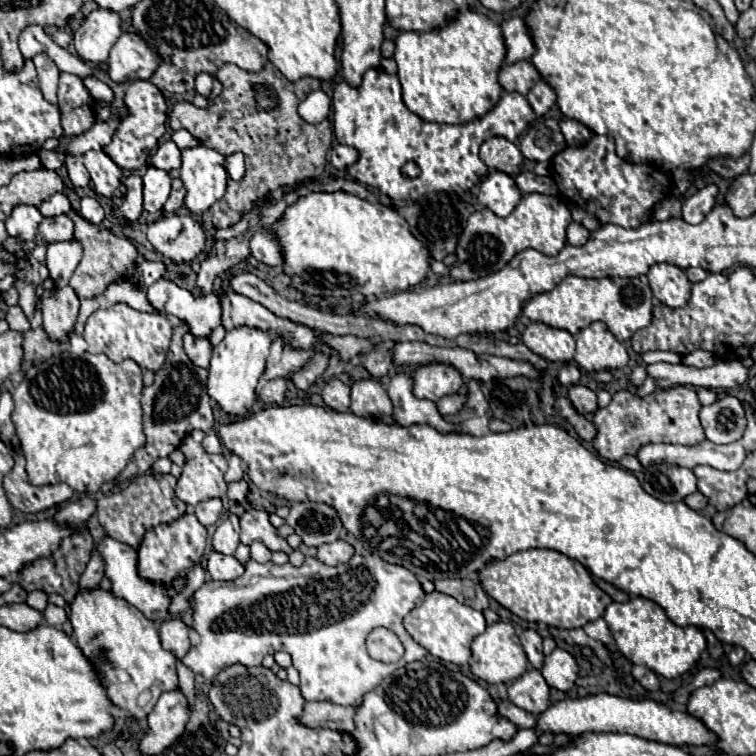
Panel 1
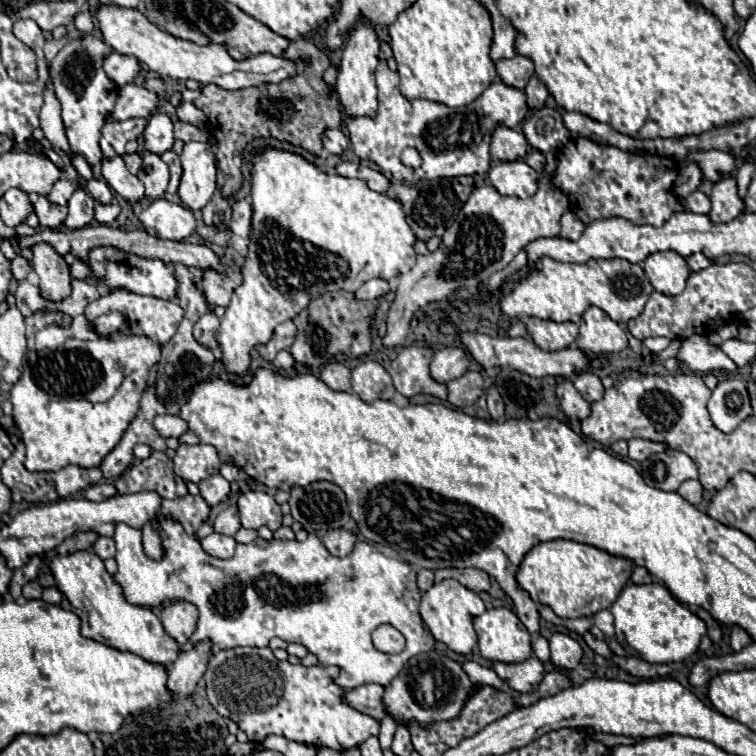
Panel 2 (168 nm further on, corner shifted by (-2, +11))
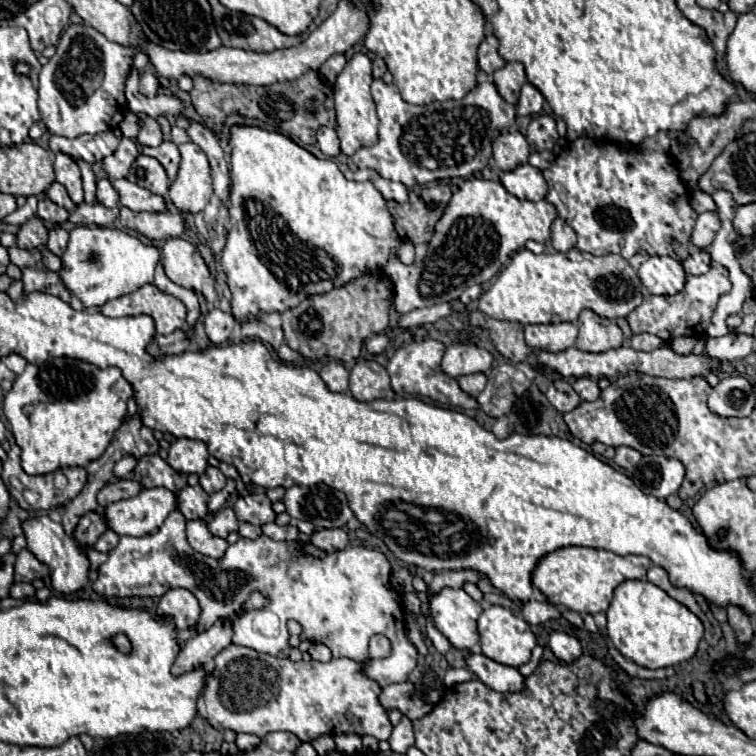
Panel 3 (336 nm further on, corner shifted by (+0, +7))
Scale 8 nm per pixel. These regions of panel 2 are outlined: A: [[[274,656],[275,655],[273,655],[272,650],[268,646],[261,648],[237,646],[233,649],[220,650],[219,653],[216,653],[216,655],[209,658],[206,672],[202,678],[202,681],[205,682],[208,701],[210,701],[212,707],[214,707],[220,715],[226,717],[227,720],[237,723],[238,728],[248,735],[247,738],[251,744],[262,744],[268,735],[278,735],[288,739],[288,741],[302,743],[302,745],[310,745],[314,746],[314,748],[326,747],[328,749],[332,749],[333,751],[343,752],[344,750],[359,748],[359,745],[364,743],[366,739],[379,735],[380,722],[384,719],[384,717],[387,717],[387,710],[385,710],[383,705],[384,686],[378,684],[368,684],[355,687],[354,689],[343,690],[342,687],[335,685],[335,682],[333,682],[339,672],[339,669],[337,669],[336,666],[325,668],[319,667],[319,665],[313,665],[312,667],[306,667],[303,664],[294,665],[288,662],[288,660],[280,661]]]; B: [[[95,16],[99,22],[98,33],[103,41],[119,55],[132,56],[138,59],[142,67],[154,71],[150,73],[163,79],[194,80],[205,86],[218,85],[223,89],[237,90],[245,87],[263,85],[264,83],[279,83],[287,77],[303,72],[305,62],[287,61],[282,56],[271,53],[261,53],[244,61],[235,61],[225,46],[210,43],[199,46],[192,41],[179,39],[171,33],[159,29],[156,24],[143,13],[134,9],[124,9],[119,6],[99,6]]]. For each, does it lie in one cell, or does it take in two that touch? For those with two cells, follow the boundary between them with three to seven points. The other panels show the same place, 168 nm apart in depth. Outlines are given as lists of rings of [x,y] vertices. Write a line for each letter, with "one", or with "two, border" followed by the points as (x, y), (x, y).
A: two, border (343, 690), (341, 698), (346, 703), (359, 712), (372, 716), (379, 722)
B: one

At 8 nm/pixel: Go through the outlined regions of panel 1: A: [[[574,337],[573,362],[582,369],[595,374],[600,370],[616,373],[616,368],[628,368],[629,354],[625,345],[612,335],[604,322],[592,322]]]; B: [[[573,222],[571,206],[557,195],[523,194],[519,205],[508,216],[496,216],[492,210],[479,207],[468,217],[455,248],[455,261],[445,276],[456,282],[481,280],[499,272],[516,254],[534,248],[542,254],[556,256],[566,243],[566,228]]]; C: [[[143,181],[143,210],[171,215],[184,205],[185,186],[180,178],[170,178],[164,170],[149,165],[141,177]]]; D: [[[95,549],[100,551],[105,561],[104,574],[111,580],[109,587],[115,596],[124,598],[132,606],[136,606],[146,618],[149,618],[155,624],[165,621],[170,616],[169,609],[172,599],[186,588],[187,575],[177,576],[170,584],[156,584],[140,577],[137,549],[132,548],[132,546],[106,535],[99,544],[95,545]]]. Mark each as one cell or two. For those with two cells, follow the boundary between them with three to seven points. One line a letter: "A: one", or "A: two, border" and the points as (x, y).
A: one
B: one
C: two, border (173, 179), (170, 182), (168, 197), (162, 206), (162, 213)
D: one

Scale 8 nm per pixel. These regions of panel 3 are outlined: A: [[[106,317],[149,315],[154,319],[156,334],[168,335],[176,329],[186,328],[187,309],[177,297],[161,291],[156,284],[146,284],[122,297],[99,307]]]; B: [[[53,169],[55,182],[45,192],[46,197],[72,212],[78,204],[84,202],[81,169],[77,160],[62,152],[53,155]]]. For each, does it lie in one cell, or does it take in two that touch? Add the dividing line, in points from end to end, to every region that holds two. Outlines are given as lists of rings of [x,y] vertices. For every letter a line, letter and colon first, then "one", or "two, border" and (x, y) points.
A: one
B: two, border (55, 182), (59, 182), (65, 188), (69, 198), (76, 205)

